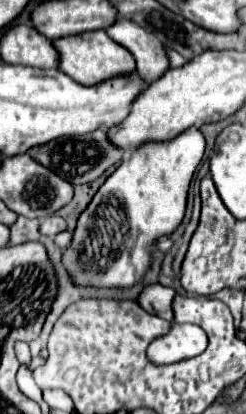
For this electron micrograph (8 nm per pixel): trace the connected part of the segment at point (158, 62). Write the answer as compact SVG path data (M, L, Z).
M117 20L115 26L107 30L107 34L135 56L143 84L151 84L165 70L169 70L169 56L165 46L155 38L155 34L147 32L139 24L129 20Z

